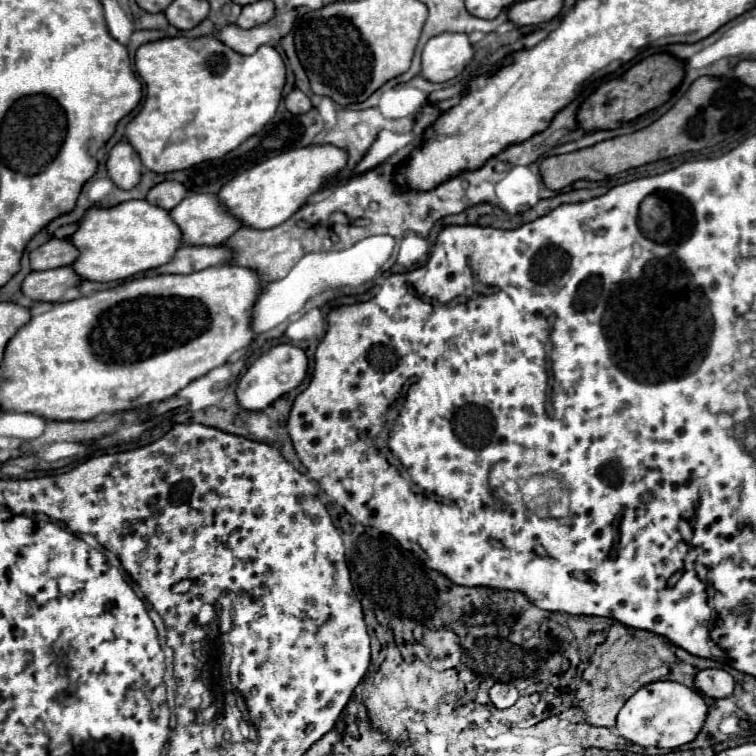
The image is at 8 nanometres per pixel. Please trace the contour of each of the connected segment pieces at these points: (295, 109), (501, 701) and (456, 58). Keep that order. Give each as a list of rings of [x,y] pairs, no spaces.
[[[292,90],[288,96],[286,96],[286,108],[292,112],[292,114],[304,114],[306,110],[312,108],[310,104],[310,98],[300,92],[300,90]]]
[[[496,682],[490,688],[490,700],[496,708],[510,708],[518,700],[518,690],[512,682]]]
[[[440,34],[426,42],[422,50],[420,76],[430,82],[446,82],[458,76],[472,60],[474,48],[466,34]]]

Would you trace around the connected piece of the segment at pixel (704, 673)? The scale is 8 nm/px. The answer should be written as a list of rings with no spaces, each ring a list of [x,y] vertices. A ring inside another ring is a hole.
[[[718,668],[700,670],[696,674],[694,684],[702,694],[710,698],[726,698],[734,690],[734,678],[726,670],[718,670]]]

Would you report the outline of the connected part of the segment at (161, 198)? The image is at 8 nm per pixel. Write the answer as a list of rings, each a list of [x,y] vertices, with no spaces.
[[[166,180],[162,184],[156,184],[148,194],[146,194],[146,200],[154,206],[160,206],[164,210],[172,210],[178,202],[182,202],[182,198],[186,198],[188,190],[184,188],[184,184],[180,182],[172,182],[172,180]]]

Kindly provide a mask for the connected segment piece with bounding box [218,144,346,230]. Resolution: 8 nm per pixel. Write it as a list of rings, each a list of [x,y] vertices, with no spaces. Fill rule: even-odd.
[[[314,144],[306,146],[306,150],[288,150],[286,154],[278,154],[242,174],[236,174],[220,188],[218,200],[226,212],[244,226],[256,230],[274,228],[290,218],[290,214],[294,214],[302,204],[306,204],[306,200],[326,184],[326,178],[342,170],[344,164],[346,154],[342,154],[342,150],[336,146]]]

